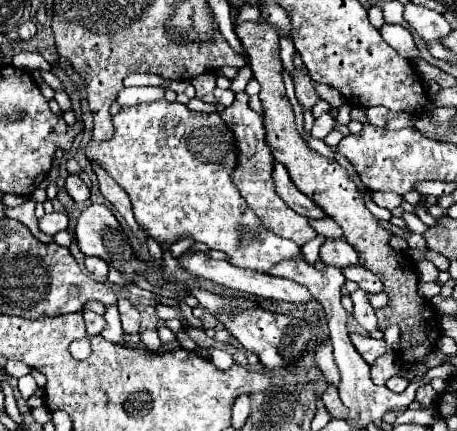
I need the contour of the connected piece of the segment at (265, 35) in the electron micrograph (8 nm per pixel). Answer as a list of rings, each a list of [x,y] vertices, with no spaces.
[[[235,22],[235,34],[243,44],[243,50],[249,58],[249,66],[253,70],[253,78],[261,84],[261,104],[263,104],[263,118],[265,118],[265,130],[269,138],[269,148],[273,150],[273,156],[277,162],[281,162],[293,180],[293,184],[313,198],[329,218],[333,218],[345,234],[345,240],[357,250],[361,266],[371,270],[385,286],[385,294],[389,296],[389,306],[383,310],[377,310],[379,318],[379,330],[385,330],[389,324],[397,324],[401,328],[401,350],[397,354],[399,362],[417,362],[419,356],[425,356],[431,352],[433,342],[441,336],[441,330],[437,324],[437,314],[431,308],[427,300],[417,296],[417,272],[415,264],[411,268],[411,262],[405,254],[395,252],[389,246],[389,240],[393,234],[381,226],[381,220],[377,220],[369,208],[365,206],[365,200],[359,192],[359,188],[351,182],[347,170],[331,158],[325,158],[323,154],[311,150],[303,136],[299,134],[295,126],[295,112],[293,106],[285,94],[283,86],[283,66],[279,58],[279,34],[277,30],[267,22]]]

